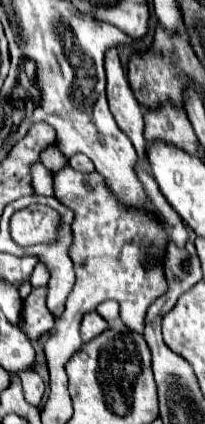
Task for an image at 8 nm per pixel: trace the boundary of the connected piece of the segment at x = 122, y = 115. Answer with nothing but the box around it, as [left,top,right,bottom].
[106,48,146,158]

